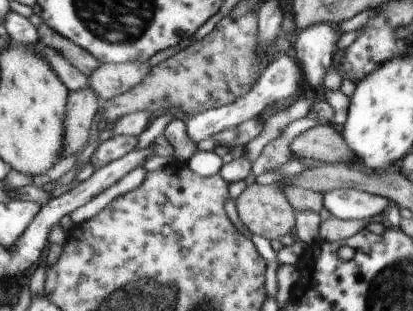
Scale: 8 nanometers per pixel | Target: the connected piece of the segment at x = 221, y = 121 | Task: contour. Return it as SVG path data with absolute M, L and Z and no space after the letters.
M284 54L280 56L280 58L274 59L266 66L261 77L258 78L256 84L253 85L249 93L237 98L236 101L231 102L229 105L213 108L206 110L206 112L189 116L185 125L186 136L188 136L194 144L197 144L201 140L212 136L212 134L216 134L216 132L234 129L238 124L242 124L244 120L259 116L260 112L262 112L266 106L270 106L272 102L296 95L296 90L298 90L301 80L302 70L300 70L298 62L296 62L294 58Z

